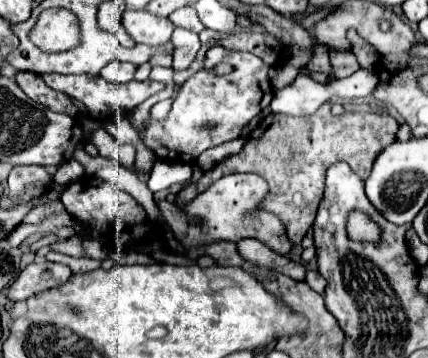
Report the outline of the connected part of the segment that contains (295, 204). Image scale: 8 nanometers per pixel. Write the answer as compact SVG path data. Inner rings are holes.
M323 104L313 116L295 118L287 114L269 114L261 124L251 132L245 146L239 154L229 156L217 162L207 170L199 180L185 186L177 194L177 204L191 202L197 194L207 190L215 180L227 174L251 172L269 184L267 196L261 200L259 208L275 214L285 226L285 234L293 244L301 244L309 226L315 220L319 200L323 196L325 172L335 162L347 162L351 168L365 180L371 172L375 158L397 138L399 124L389 114L371 114L371 112L345 112L343 116L333 116L331 106Z

